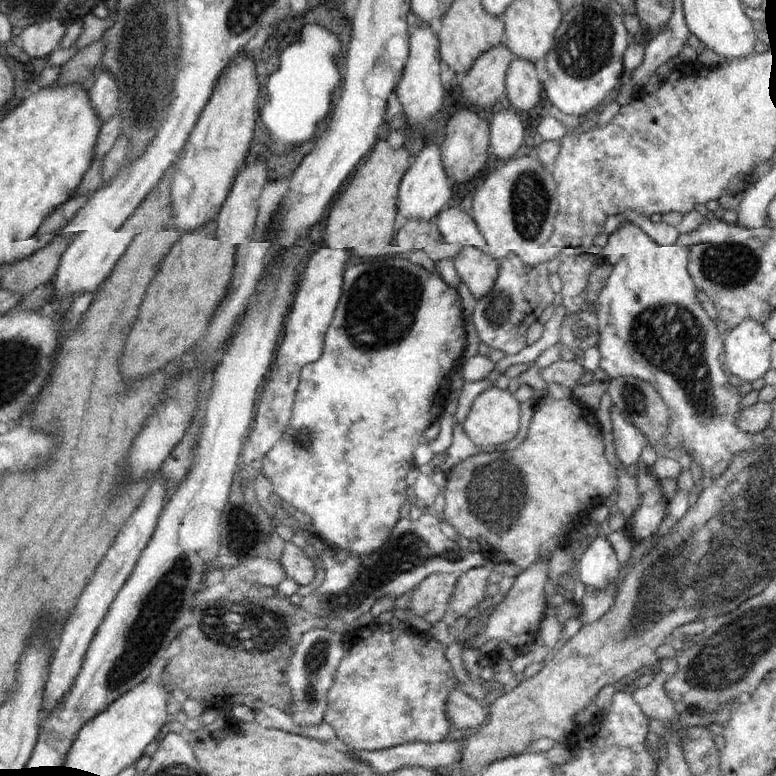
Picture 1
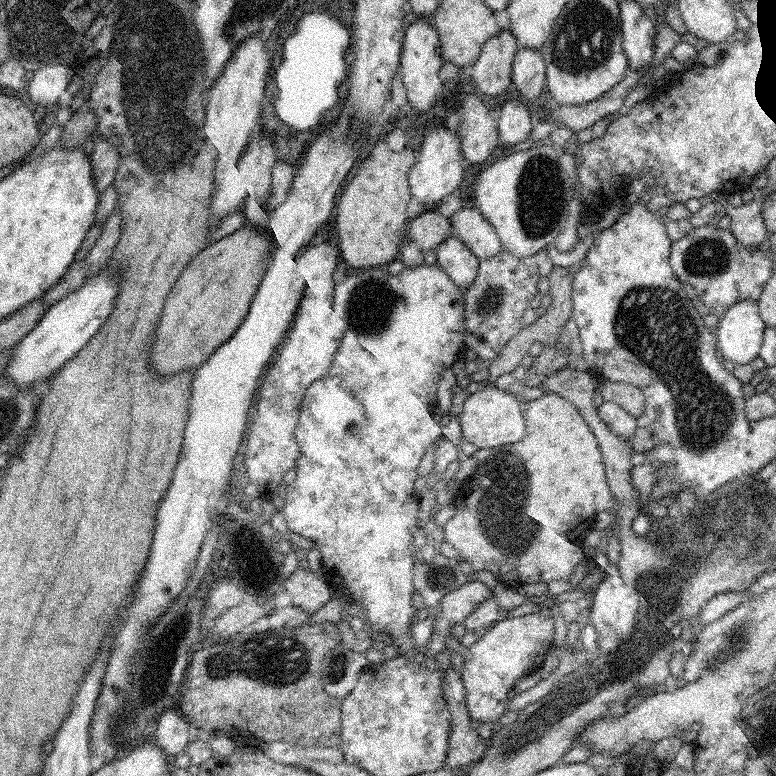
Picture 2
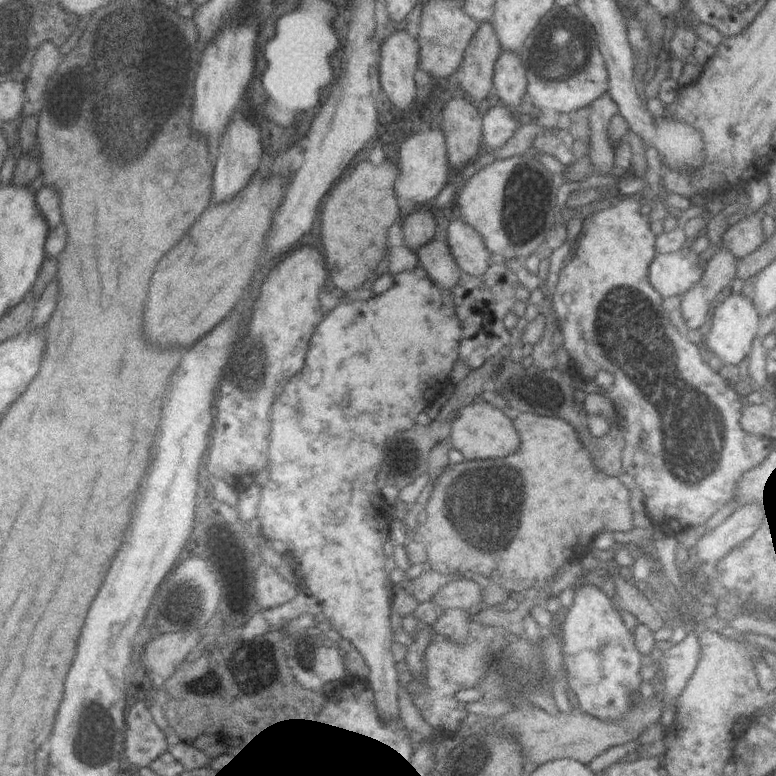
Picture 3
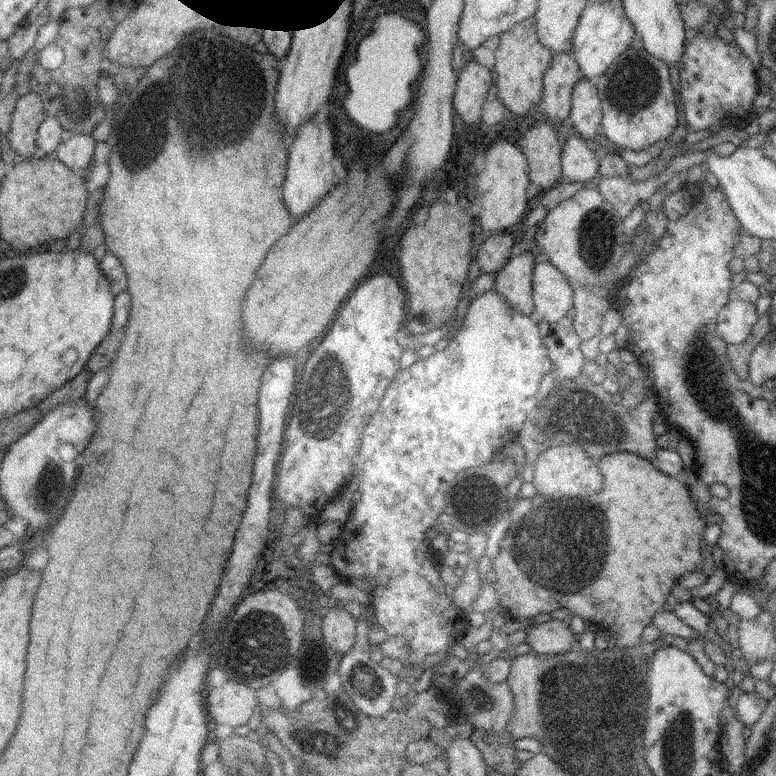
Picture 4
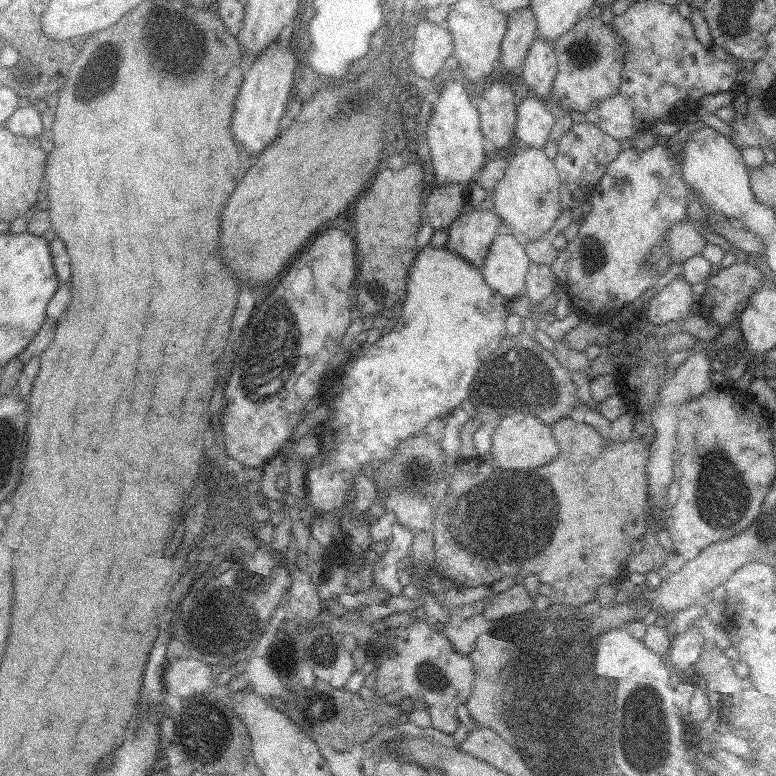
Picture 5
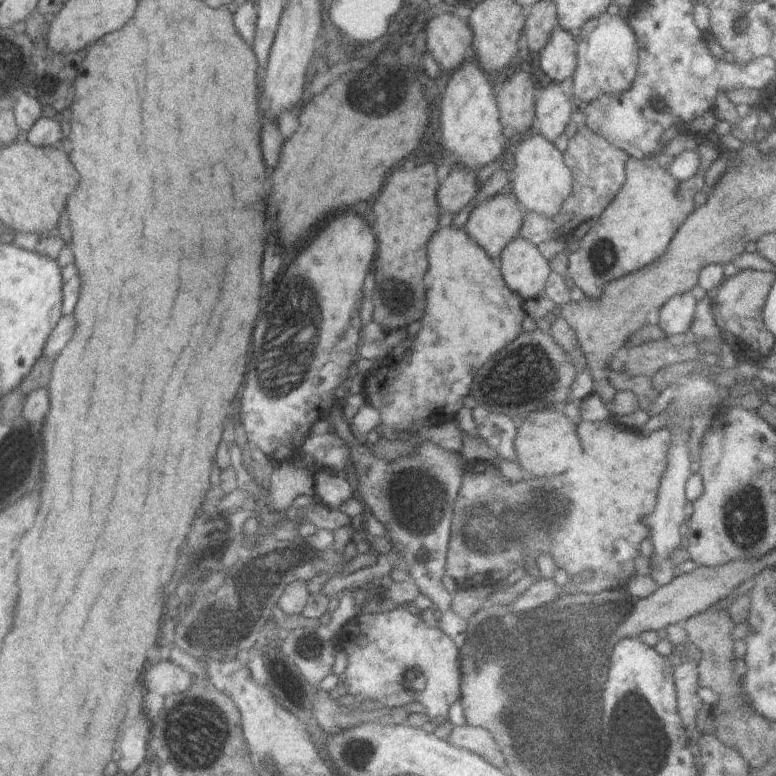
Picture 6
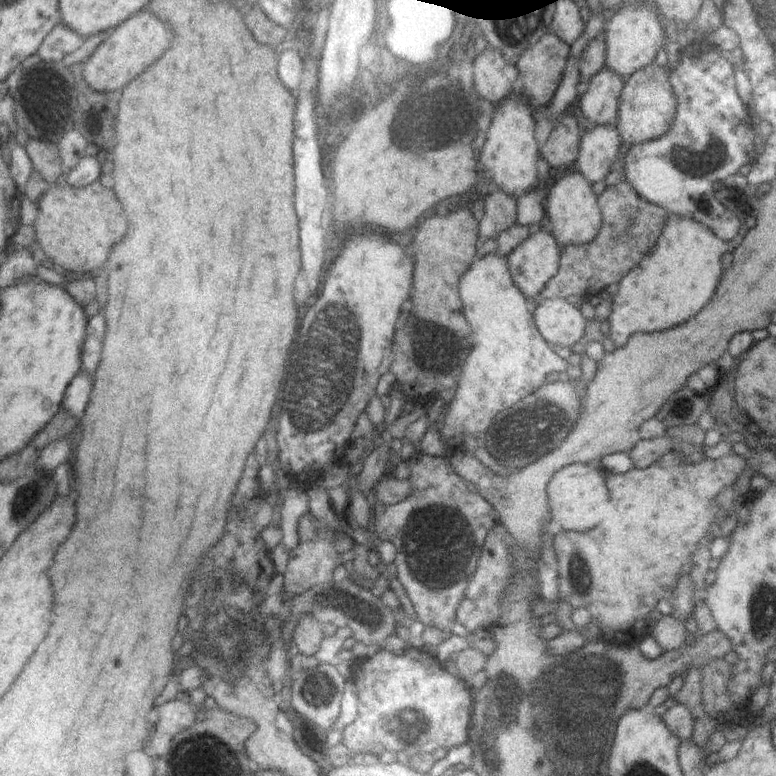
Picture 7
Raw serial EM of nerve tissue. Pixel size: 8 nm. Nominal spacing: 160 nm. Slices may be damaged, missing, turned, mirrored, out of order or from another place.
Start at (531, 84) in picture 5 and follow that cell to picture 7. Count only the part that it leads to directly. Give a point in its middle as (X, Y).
(601, 104)

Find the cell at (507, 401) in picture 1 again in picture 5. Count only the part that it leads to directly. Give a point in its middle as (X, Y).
(522, 442)

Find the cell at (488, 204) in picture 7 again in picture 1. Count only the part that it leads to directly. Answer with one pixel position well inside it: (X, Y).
(419, 239)

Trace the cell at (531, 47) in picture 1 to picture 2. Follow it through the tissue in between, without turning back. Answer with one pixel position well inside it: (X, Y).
(534, 12)

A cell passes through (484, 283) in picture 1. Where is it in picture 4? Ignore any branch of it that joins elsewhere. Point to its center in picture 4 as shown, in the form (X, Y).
(514, 281)

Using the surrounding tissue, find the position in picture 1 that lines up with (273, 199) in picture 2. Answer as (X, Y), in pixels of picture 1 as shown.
(273, 188)

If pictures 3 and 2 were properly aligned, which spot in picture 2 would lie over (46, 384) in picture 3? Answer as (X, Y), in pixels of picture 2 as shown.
(82, 376)

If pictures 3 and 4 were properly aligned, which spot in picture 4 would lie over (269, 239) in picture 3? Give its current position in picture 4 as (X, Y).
(340, 282)

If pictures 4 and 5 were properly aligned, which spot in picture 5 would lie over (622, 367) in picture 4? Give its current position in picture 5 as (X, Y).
(566, 340)

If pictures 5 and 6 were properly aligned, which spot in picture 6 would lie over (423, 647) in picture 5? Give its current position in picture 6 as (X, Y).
(411, 645)

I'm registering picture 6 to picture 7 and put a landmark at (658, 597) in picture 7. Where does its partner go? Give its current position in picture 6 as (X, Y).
(642, 540)

